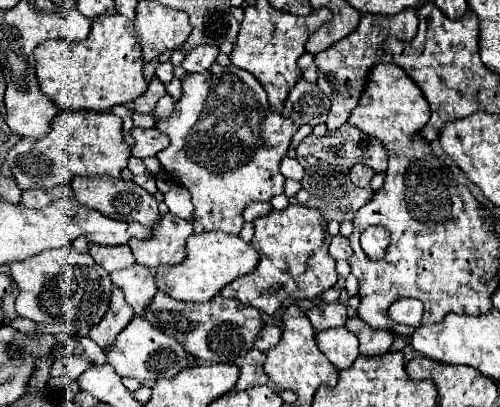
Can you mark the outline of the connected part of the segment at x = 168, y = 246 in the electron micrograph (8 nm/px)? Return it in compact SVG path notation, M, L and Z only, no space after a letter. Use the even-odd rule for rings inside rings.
M167 213L153 227L151 239L147 241L131 239L129 247L135 255L135 261L145 267L155 269L161 265L177 265L187 255L185 241L191 233L193 233L193 227L189 221Z

